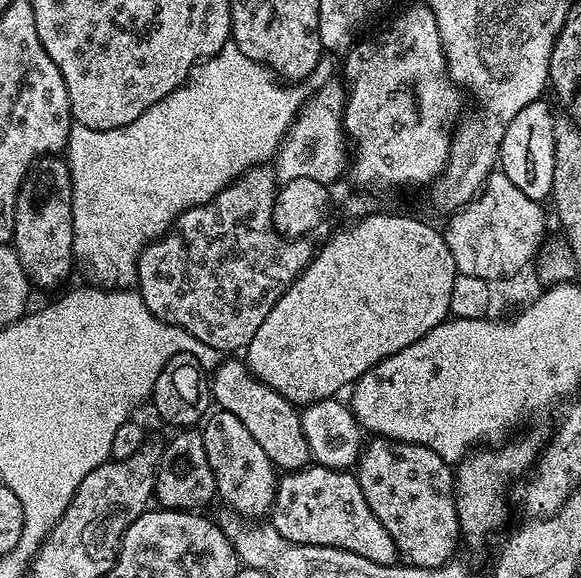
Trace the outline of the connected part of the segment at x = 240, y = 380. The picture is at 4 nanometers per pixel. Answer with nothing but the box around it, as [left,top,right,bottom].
[209,357,311,472]

